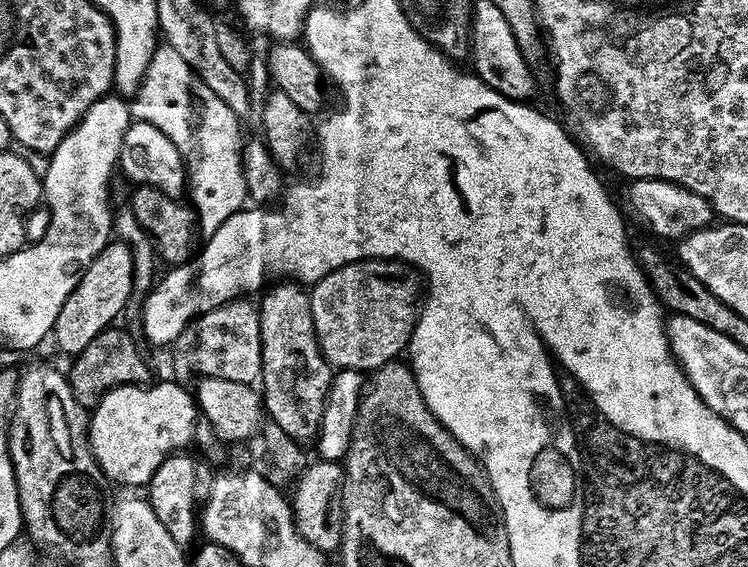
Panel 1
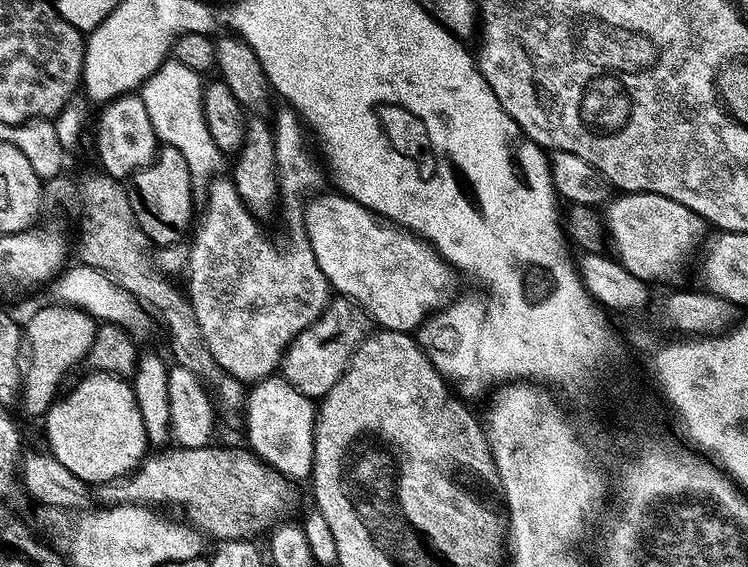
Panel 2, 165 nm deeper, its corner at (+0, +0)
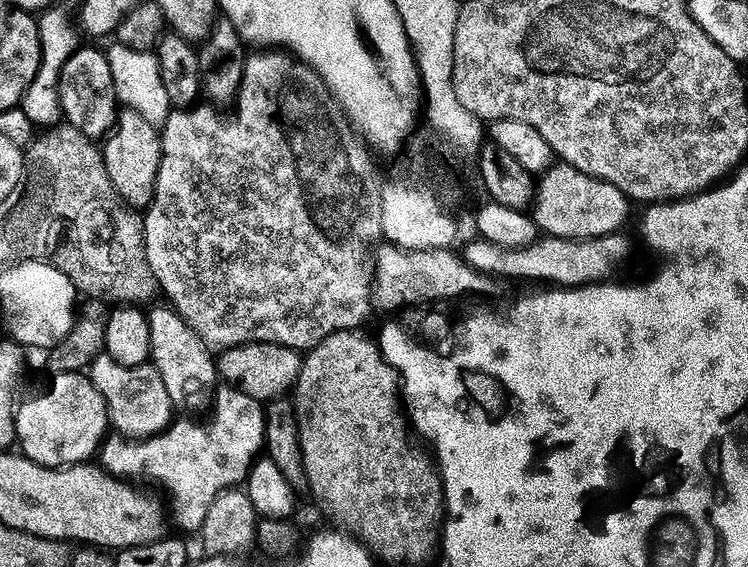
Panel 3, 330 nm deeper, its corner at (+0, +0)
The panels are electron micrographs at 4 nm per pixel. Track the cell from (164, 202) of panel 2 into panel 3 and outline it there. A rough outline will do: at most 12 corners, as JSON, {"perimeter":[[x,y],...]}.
{"perimeter":[[129,107],[102,144],[106,174],[147,209],[162,158],[157,125]]}

